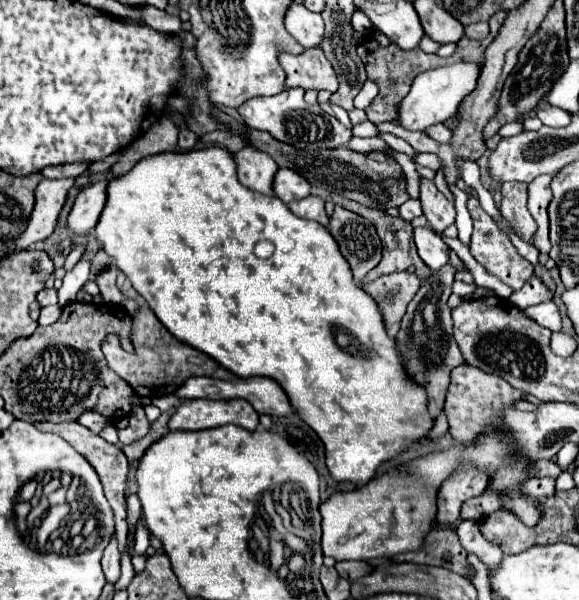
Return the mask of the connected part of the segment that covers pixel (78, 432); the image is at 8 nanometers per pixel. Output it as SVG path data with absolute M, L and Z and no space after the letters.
M70 421L70 423L36 423L36 427L40 431L50 431L50 433L56 433L60 435L64 441L68 441L80 455L84 455L88 459L88 463L94 467L94 471L98 473L100 481L102 481L102 487L104 487L104 493L106 493L106 499L110 501L114 513L116 513L116 537L118 537L118 549L124 553L124 547L126 547L126 535L128 535L128 523L126 523L126 503L124 503L124 481L126 481L126 475L128 475L128 459L124 455L122 449L118 449L116 445L112 443L106 443L100 435L92 433L90 429L82 427L80 423L76 421Z

